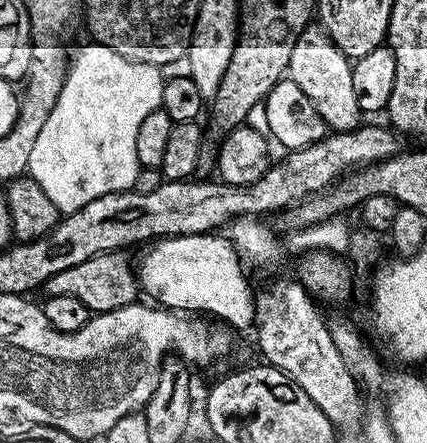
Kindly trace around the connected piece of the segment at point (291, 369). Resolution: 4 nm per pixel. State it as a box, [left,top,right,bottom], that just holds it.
[254,282,363,425]

